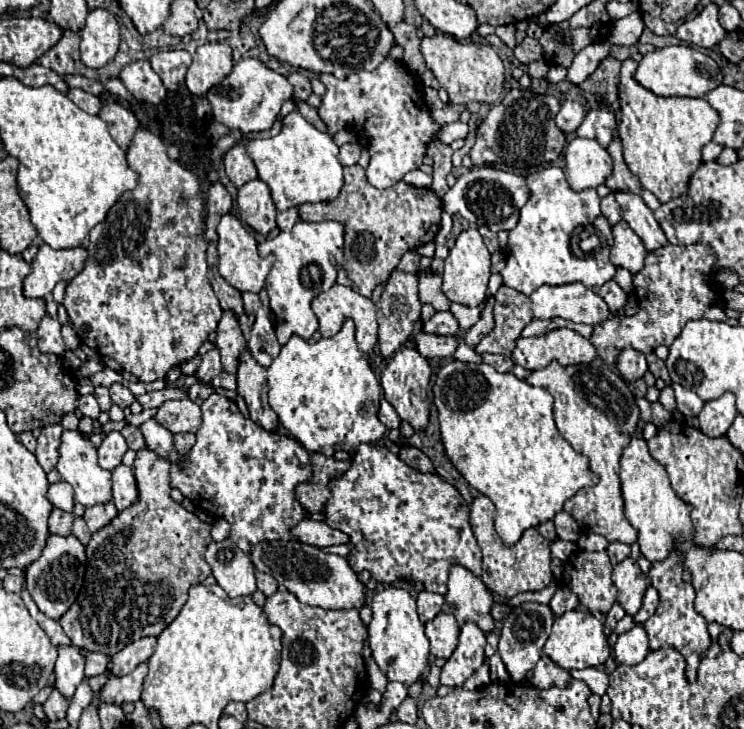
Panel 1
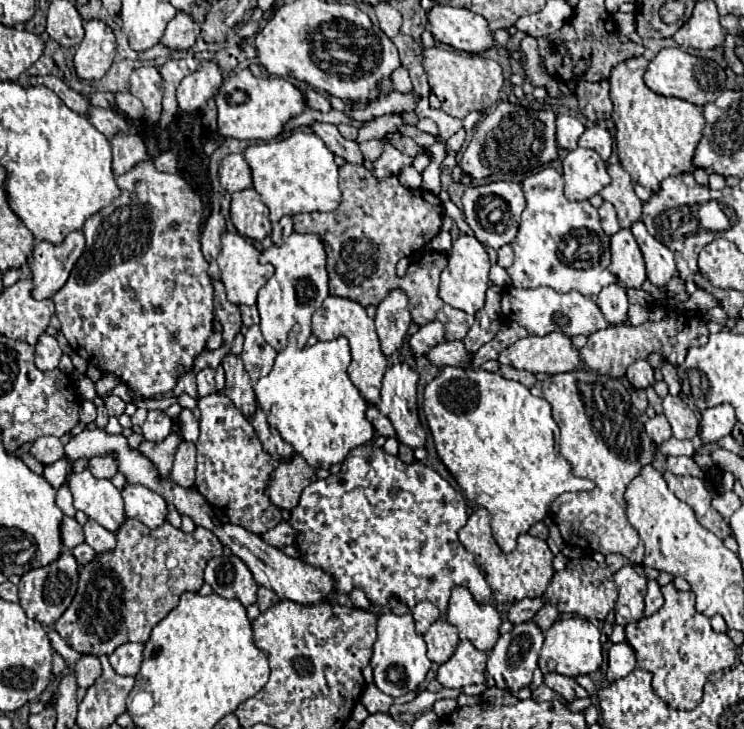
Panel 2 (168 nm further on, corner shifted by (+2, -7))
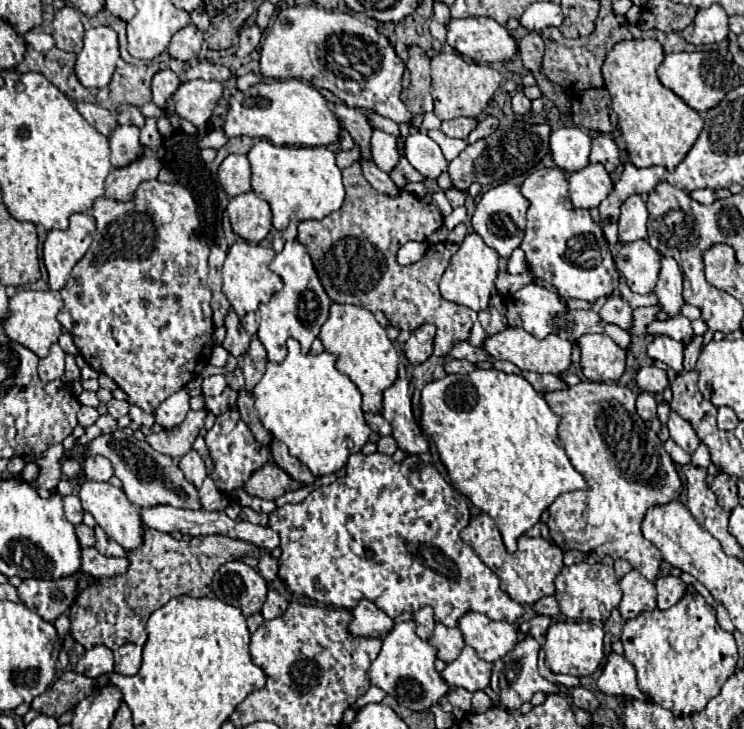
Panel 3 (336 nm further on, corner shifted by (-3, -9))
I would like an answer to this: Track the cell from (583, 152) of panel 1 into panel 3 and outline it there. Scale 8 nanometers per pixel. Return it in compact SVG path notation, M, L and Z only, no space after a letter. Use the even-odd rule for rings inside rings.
M589 163L587 167L573 171L569 177L569 195L575 207L597 207L613 191L613 181L601 163Z

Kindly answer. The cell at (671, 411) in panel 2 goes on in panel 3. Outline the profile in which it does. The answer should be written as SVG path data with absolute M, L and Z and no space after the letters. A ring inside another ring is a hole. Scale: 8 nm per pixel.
M671 411L669 413L669 421L667 421L667 427L669 427L669 433L671 433L671 439L683 447L685 451L693 453L697 447L699 447L699 437L695 433L695 429L691 427L691 423L687 423L677 411Z

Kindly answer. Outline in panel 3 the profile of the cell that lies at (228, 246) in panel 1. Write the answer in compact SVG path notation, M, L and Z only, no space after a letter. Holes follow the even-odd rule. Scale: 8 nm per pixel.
M238 241L229 247L227 259L223 263L223 293L227 295L231 307L239 317L249 311L257 311L261 303L267 303L275 291L283 287L279 275L269 269L269 261L275 257L273 249L261 247L258 243Z

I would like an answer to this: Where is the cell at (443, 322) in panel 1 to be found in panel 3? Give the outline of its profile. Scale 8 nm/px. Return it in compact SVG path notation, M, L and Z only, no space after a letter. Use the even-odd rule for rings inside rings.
M427 323L427 325L421 325L419 329L415 329L411 333L411 337L407 339L405 343L405 355L407 359L417 365L417 363L423 363L431 357L433 353L433 339L435 339L435 325Z

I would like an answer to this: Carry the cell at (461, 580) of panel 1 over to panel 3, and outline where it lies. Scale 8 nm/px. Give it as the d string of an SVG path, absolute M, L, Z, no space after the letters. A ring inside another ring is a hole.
M475 611L465 613L459 619L457 627L463 633L465 645L473 647L477 655L489 663L501 659L517 643L517 633L511 623L493 621L487 615L481 615Z

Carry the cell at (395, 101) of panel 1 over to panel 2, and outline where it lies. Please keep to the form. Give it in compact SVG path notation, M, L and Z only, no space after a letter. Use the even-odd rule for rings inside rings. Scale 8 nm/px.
M390 143L384 145L384 153L374 161L374 175L376 177L388 177L388 175L396 175L400 173L402 167L412 165L412 157L404 157L396 147L392 147Z

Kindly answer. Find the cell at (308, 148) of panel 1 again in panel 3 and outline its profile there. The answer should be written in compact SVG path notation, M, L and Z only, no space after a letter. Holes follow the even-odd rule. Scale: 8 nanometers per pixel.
M259 141L247 153L251 163L251 187L271 205L273 227L285 229L291 217L299 221L323 219L341 209L345 189L341 183L341 169L335 165L335 153L323 145L319 147L277 147L269 141Z

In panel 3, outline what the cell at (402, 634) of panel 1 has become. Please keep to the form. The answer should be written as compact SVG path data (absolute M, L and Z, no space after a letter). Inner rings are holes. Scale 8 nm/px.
M415 621L397 623L385 635L381 653L369 667L369 679L411 711L425 711L449 691L447 683L435 669L435 649L415 635Z

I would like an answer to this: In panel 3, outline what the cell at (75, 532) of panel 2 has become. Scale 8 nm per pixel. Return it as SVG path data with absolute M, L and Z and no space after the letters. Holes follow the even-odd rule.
M81 523L81 525L75 527L75 533L77 533L77 539L79 539L81 547L93 547L95 535L93 535L93 529L91 527L87 527L87 525Z

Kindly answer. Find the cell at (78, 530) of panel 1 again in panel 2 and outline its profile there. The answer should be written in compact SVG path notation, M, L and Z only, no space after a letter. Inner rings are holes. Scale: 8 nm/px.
M80 543L78 547L74 547L74 549L72 549L72 555L76 557L76 561L78 561L80 565L88 565L88 563L96 557L96 551L94 551L90 545Z

